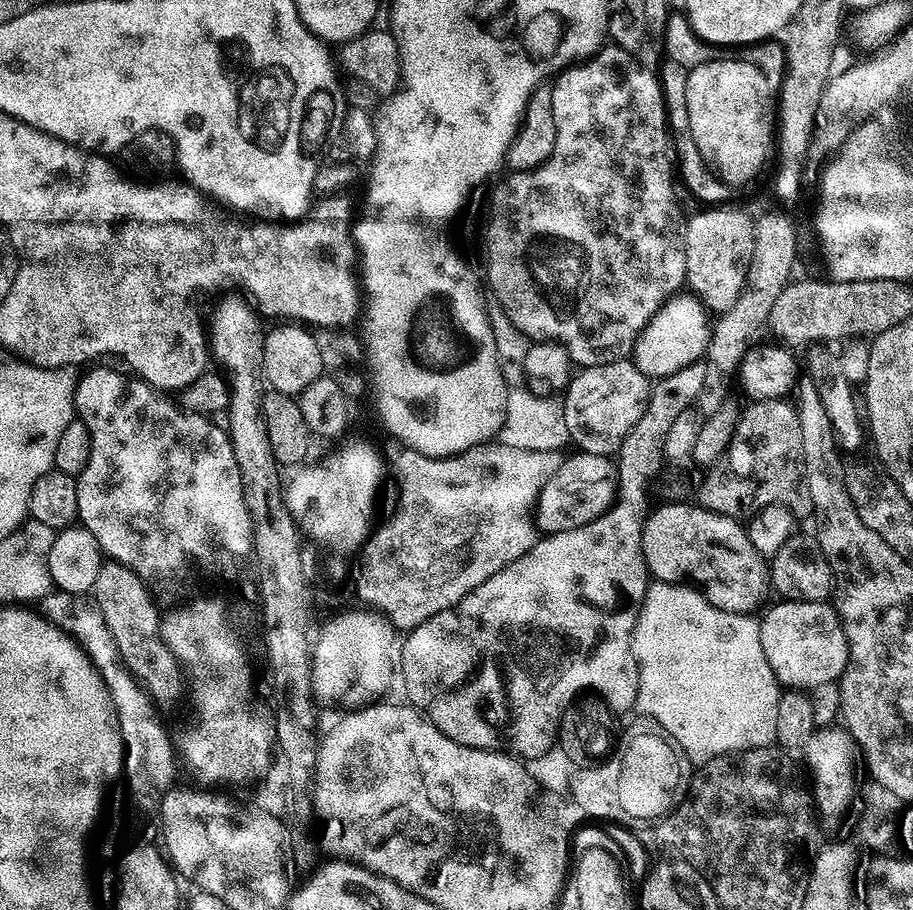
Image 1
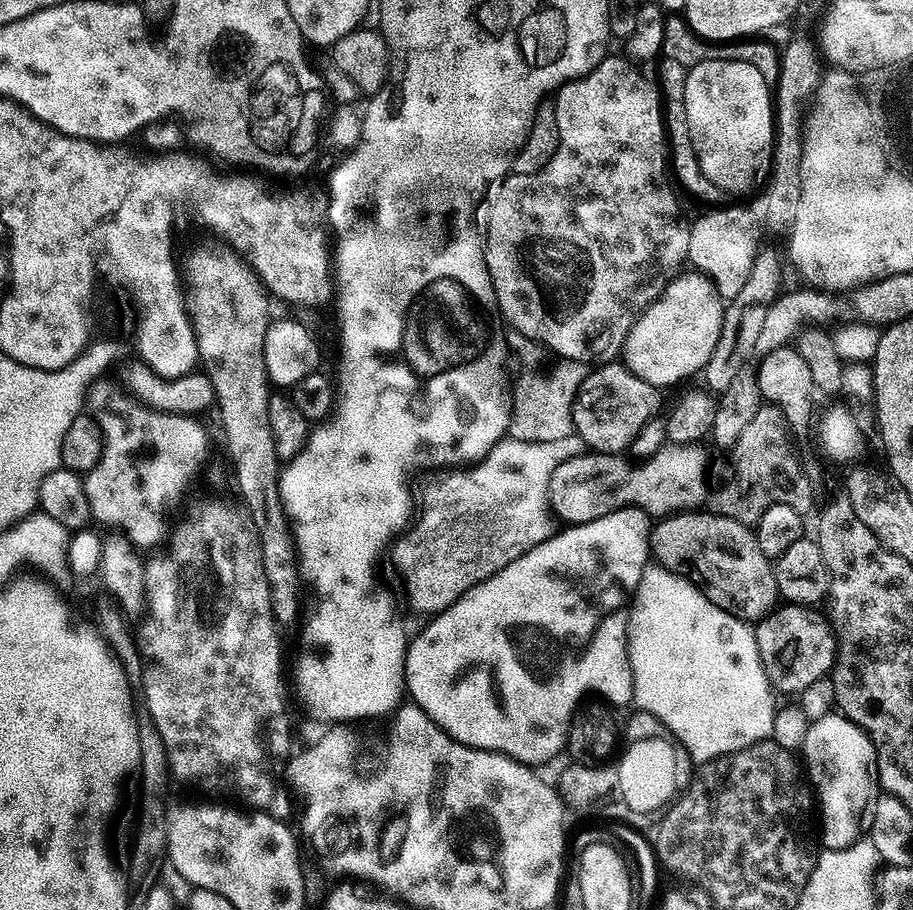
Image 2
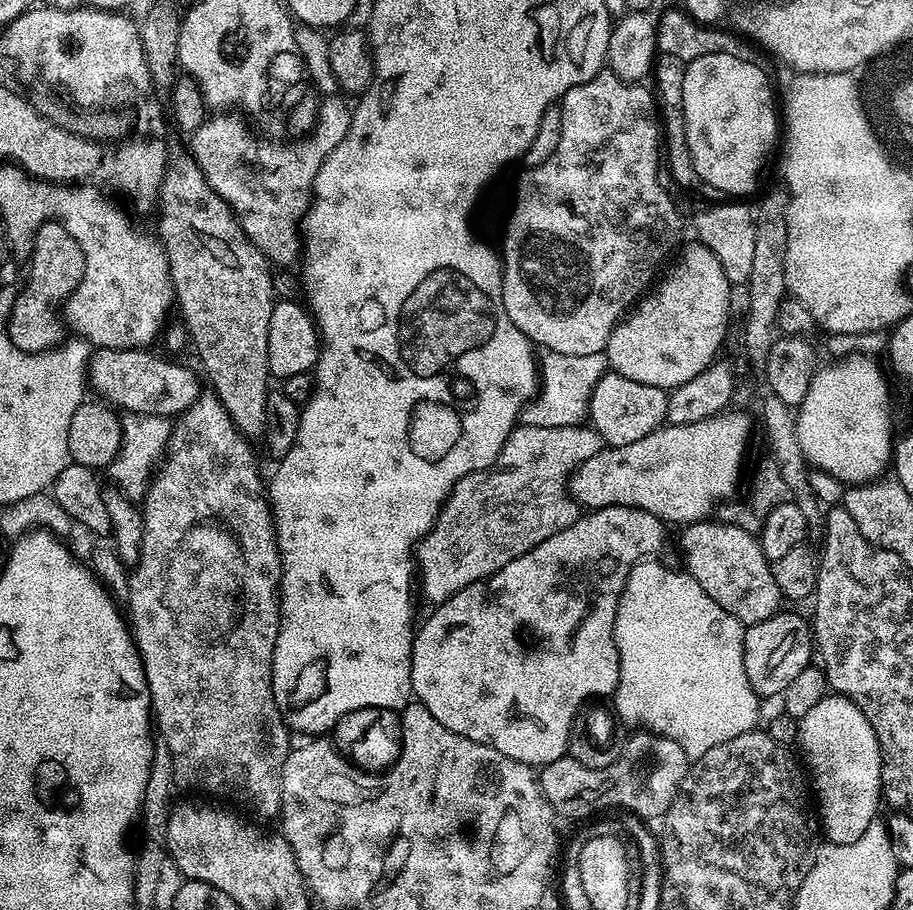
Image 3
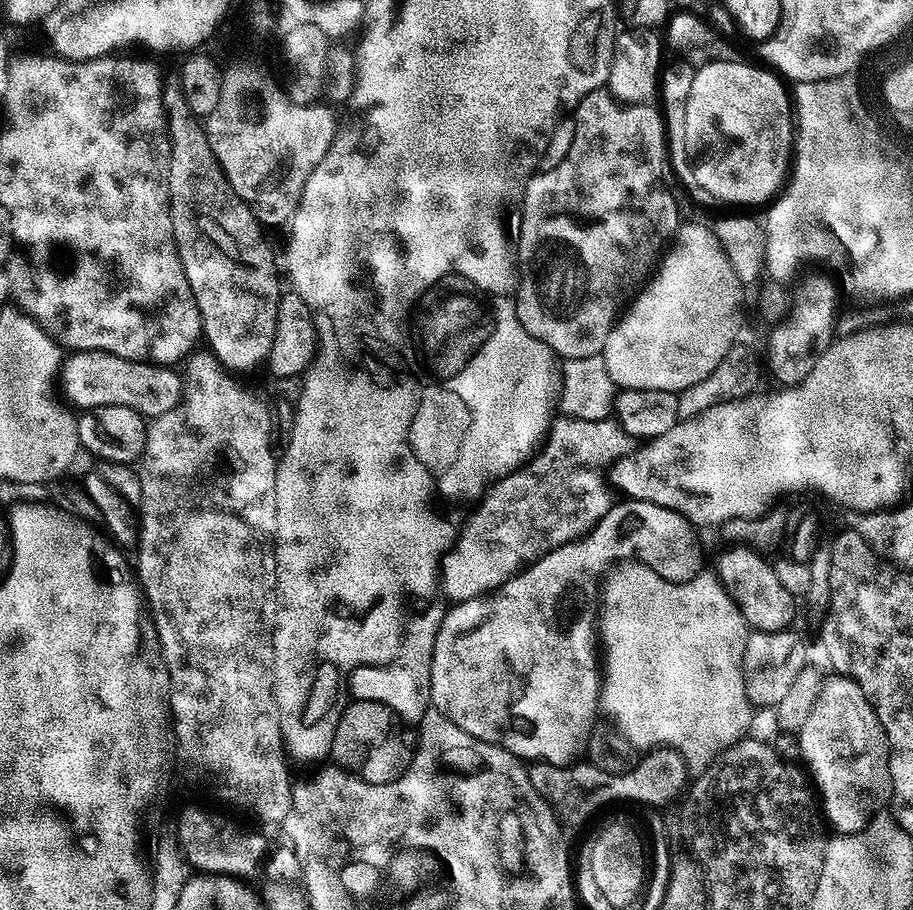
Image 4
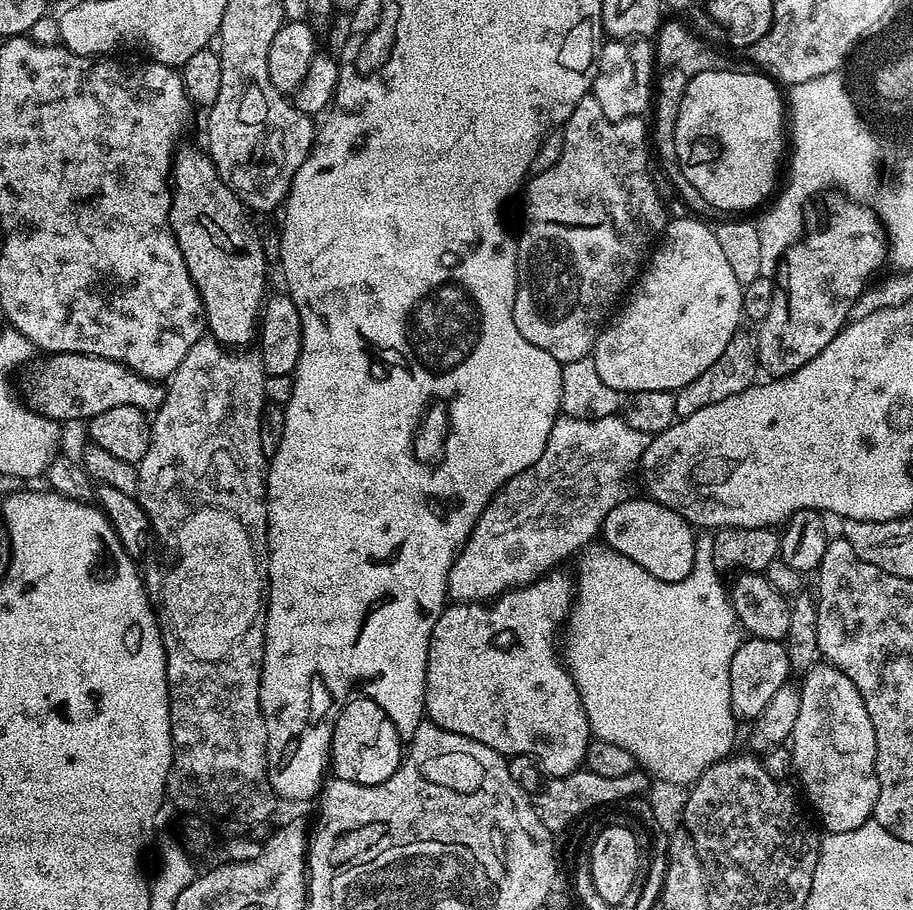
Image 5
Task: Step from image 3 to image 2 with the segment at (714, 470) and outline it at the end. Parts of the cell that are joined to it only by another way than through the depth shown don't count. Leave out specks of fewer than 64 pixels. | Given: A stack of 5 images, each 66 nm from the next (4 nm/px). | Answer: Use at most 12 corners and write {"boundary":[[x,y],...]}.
{"boundary":[[668,442],[633,468],[585,451],[554,470],[568,526],[619,508],[699,509],[708,456]]}

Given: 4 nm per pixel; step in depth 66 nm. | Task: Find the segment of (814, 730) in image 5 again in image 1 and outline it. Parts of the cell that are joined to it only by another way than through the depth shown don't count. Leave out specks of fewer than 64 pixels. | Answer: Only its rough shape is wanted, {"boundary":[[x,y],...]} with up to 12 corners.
{"boundary":[[824,726],[802,750],[819,823],[839,828],[856,790],[855,741]]}

